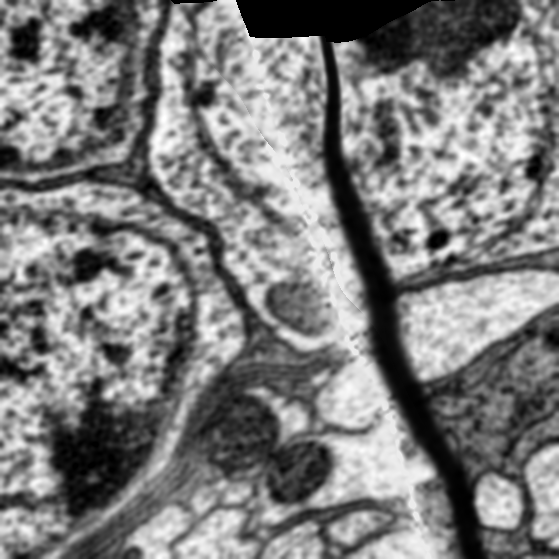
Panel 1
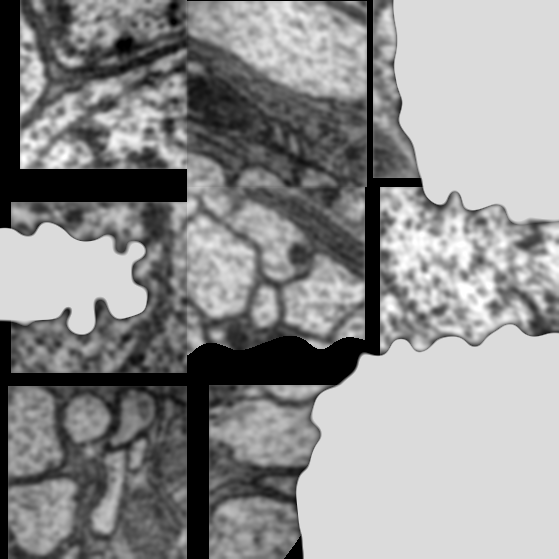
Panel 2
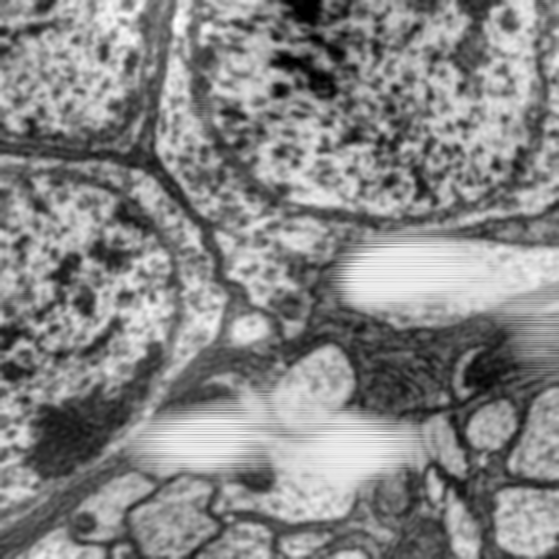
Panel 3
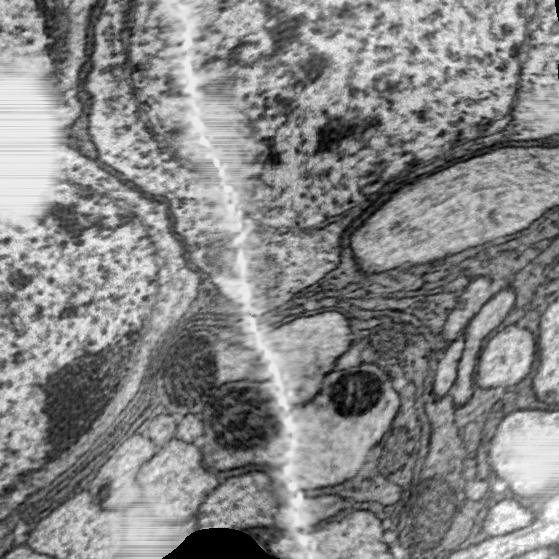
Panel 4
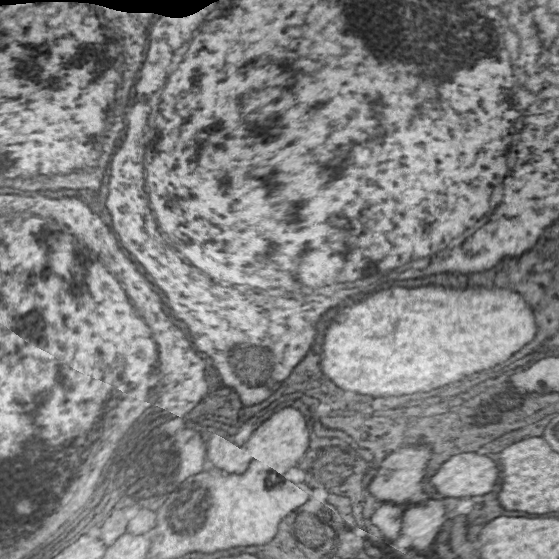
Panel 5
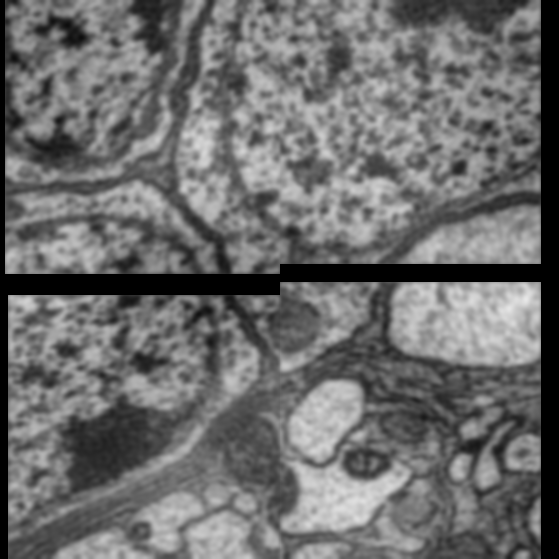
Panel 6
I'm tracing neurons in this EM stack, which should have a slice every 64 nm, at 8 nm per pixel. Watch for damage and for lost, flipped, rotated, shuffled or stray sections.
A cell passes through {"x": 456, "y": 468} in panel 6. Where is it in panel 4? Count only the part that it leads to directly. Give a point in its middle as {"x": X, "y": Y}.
{"x": 445, "y": 373}

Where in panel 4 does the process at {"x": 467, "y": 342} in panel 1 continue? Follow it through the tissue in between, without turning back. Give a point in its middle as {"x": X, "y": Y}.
{"x": 488, "y": 196}

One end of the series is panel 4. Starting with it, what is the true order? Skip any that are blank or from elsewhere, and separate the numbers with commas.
4, 6, 1, 5, 2, 3

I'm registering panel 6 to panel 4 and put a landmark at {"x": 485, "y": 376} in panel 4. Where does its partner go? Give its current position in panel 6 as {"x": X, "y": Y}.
{"x": 508, "y": 464}

